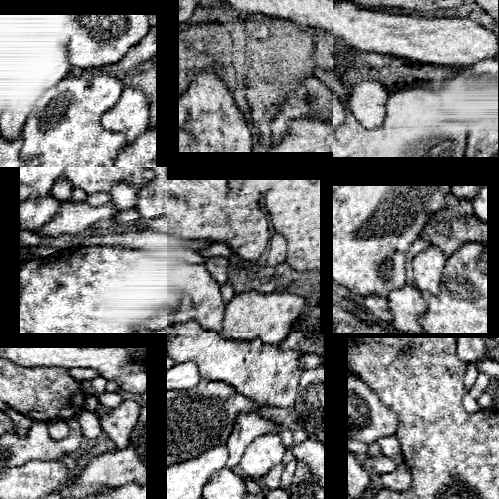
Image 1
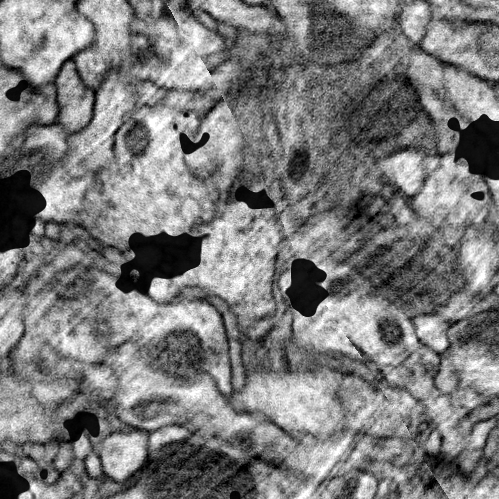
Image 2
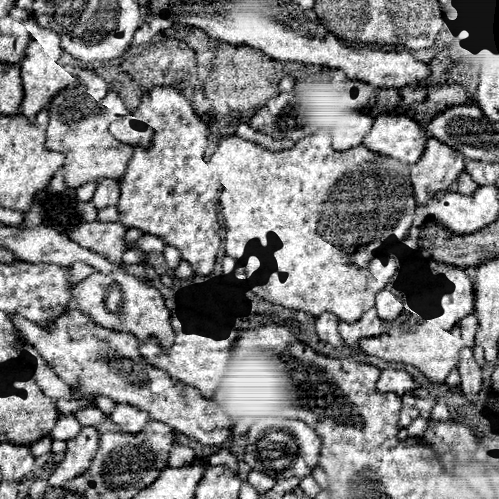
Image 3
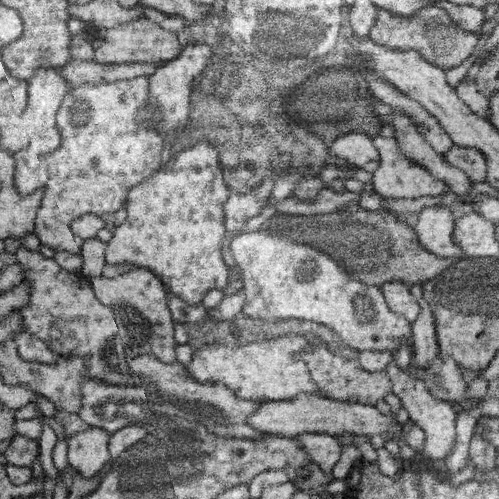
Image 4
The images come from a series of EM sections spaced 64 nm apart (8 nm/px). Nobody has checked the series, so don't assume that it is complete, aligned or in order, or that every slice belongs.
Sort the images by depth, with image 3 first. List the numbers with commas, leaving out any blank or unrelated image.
3, 1, 2, 4

